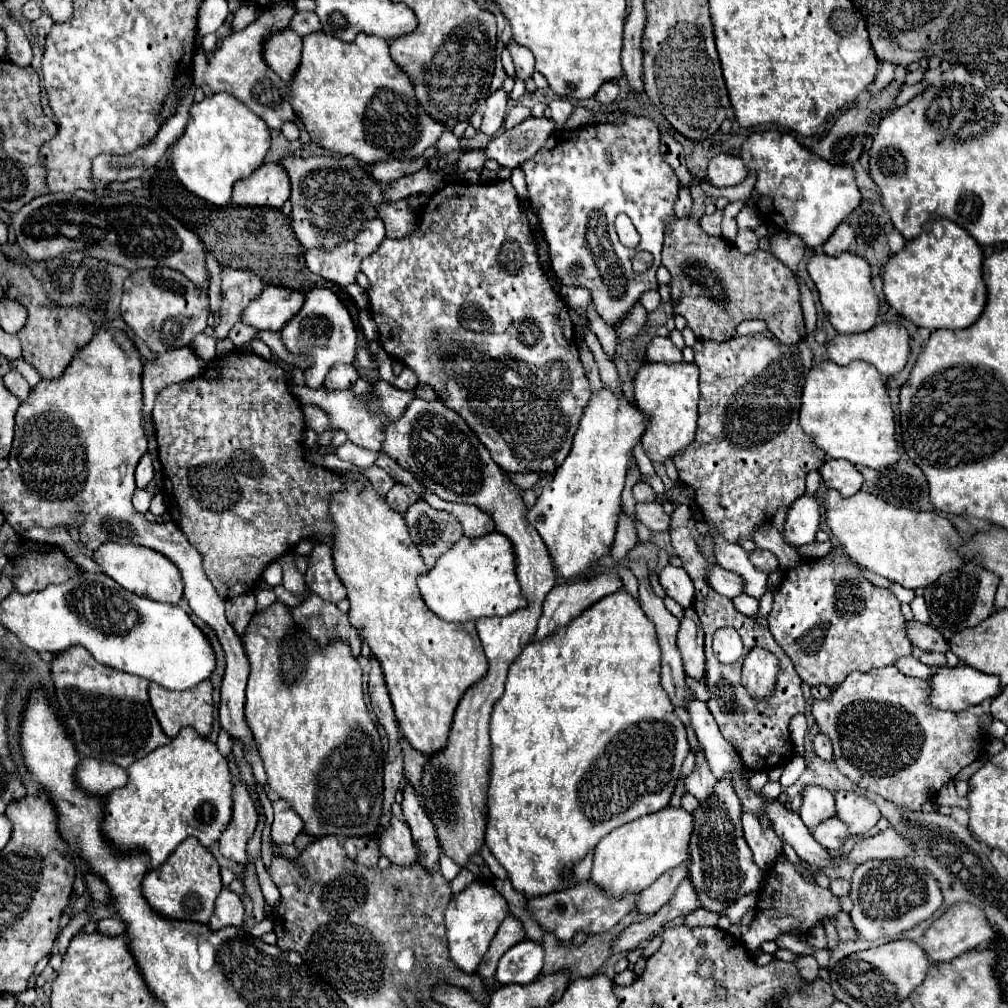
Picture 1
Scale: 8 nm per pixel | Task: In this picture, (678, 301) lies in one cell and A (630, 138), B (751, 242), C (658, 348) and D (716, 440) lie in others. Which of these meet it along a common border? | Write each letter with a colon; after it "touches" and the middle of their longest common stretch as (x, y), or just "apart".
A: touches (663, 238)
B: touches (741, 251)
C: apart
D: touches (716, 340)

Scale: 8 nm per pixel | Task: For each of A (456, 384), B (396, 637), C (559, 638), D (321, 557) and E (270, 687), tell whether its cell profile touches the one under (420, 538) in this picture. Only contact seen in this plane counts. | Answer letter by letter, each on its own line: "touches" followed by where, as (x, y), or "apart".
A: apart
B: touches (414, 542)
C: apart
D: apart
E: apart

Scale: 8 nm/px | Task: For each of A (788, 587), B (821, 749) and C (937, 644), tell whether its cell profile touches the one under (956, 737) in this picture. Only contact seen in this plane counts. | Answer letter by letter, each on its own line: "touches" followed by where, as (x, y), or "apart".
A: touches (863, 672)
B: touches (830, 741)
C: apart

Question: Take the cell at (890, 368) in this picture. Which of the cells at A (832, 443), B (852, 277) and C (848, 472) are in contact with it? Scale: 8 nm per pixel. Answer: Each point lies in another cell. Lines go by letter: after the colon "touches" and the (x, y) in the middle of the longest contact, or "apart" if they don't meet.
A: touches (861, 360)
B: touches (859, 332)
C: apart

